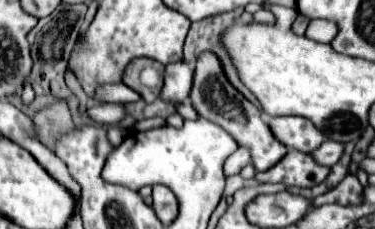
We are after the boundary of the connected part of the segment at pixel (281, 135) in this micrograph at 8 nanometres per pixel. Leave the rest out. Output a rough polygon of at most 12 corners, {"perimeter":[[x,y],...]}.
{"perimeter":[[269,118],[273,136],[309,154],[325,136],[307,118]]}

